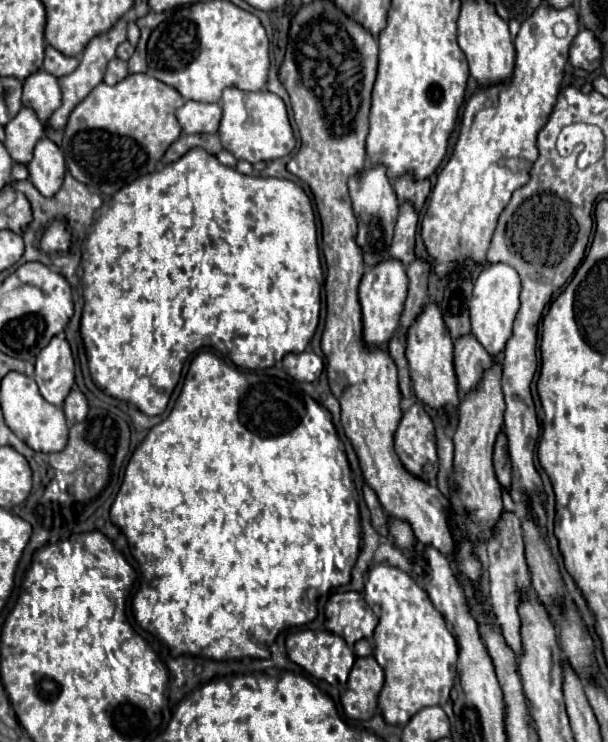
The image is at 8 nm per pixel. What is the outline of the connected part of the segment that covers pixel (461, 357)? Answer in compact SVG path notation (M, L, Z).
M473 334L455 338L453 346L455 346L453 364L455 364L457 384L463 392L471 392L477 386L477 382L481 380L485 368L489 368L489 364L493 360Z

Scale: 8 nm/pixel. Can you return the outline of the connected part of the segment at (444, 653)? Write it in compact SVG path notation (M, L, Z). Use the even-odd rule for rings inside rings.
M389 564L371 566L367 573L364 587L364 598L368 606L380 614L377 628L373 634L373 656L385 672L385 684L379 692L378 707L389 724L405 726L413 714L417 714L425 706L443 706L449 700L449 692L455 680L455 664L457 664L457 642L445 626L441 612L437 612L429 600L429 594L411 578L407 572L393 568Z

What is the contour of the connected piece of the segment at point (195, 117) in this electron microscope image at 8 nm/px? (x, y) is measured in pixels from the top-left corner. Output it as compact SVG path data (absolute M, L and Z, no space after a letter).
M189 100L177 110L177 120L185 134L215 134L221 122L221 106Z

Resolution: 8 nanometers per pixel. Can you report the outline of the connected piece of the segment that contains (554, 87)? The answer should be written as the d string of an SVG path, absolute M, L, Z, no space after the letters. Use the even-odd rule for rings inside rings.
M547 2L539 4L533 14L521 24L519 34L513 40L515 46L515 68L513 76L507 82L479 86L477 92L467 100L463 108L463 118L459 126L459 136L453 146L453 152L447 164L439 170L435 188L431 192L431 200L421 224L421 236L427 246L427 252L435 258L435 272L441 276L449 274L449 268L457 264L457 256L465 256L465 252L473 252L477 256L477 264L485 260L485 252L491 244L493 230L497 226L497 218L511 200L511 194L529 182L529 172L537 160L537 132L547 124L553 106L557 102L559 86L565 74L565 64L569 60L569 44L581 30L579 14L575 6L567 8L551 8ZM563 22L567 26L567 34L563 38L555 36L555 24Z

